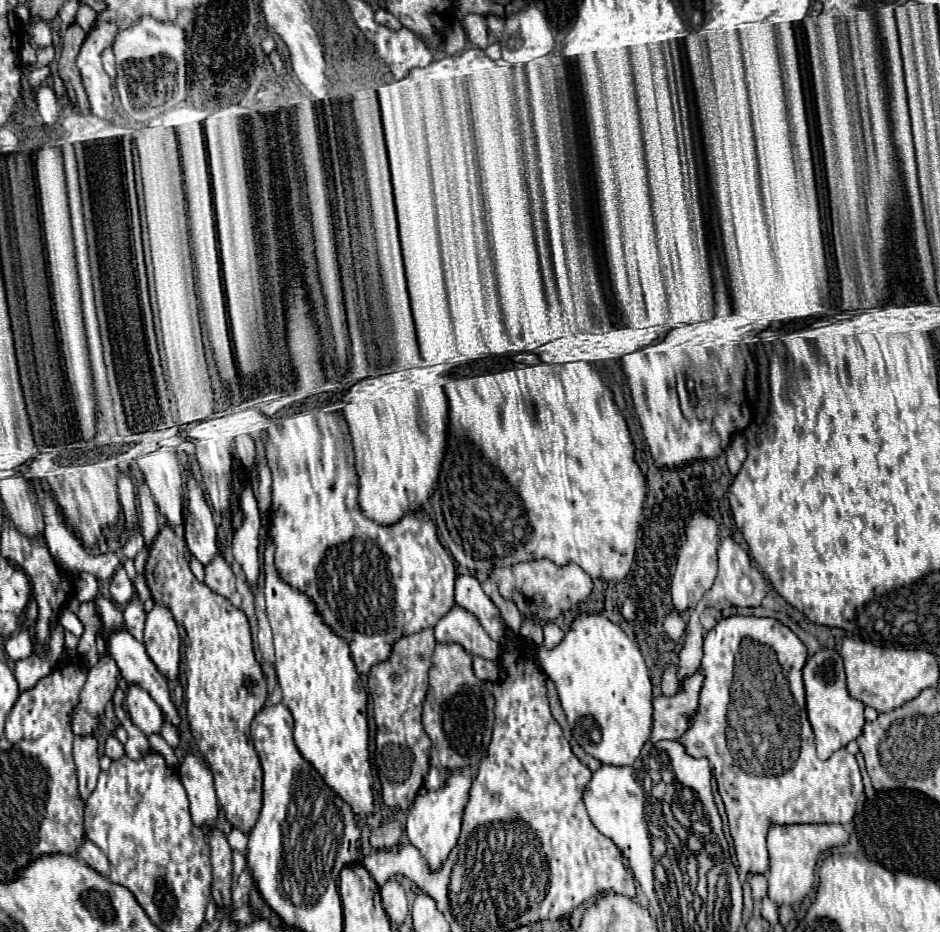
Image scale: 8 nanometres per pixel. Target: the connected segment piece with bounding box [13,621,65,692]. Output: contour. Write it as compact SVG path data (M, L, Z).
M55 621L51 626L51 638L46 650L41 654L31 654L29 658L23 658L15 662L15 678L19 682L19 690L33 688L45 674L52 672L64 650L64 628Z

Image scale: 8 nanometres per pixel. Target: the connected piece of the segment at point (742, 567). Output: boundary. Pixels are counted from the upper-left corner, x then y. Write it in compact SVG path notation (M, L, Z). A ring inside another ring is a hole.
M723 538L721 540L721 546L719 546L719 572L717 572L717 578L713 582L713 586L709 588L709 592L701 598L699 602L699 608L715 608L715 610L723 610L723 608L729 608L729 606L759 606L761 600L765 598L767 594L767 588L765 588L765 580L763 576L759 574L759 570L751 564L751 558L749 554L733 542L733 538ZM741 578L749 578L753 590L749 594L745 594L741 590Z

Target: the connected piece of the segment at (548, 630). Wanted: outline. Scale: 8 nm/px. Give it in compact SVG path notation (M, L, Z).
M547 622L547 624L543 626L543 636L545 636L543 646L551 650L553 646L557 646L557 642L561 642L563 634L565 634L565 632L563 632L555 622Z

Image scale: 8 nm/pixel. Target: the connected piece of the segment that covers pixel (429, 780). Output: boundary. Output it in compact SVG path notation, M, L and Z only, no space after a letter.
M431 768L429 774L425 776L425 788L427 790L439 790L443 786L443 776L437 768Z

